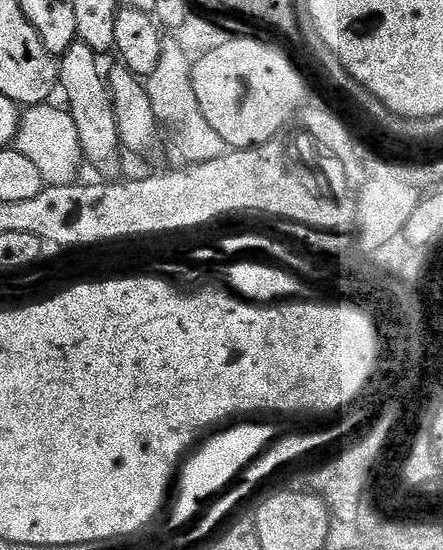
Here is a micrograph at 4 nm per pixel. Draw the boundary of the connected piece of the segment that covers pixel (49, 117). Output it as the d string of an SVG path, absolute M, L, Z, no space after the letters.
M50 101L38 103L21 112L16 150L24 153L24 157L28 157L28 161L40 169L40 177L45 186L72 186L79 182L78 174L84 168L80 135L69 110L65 106L53 107L52 104Z

